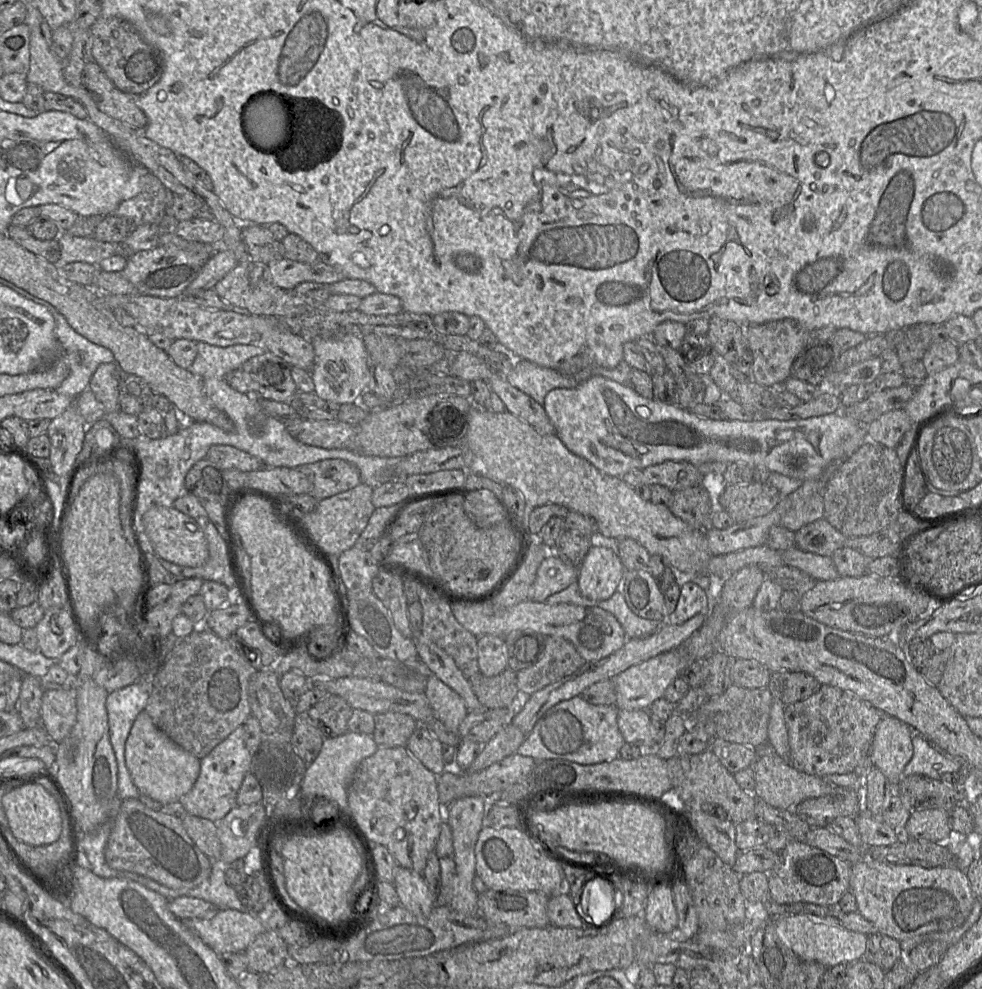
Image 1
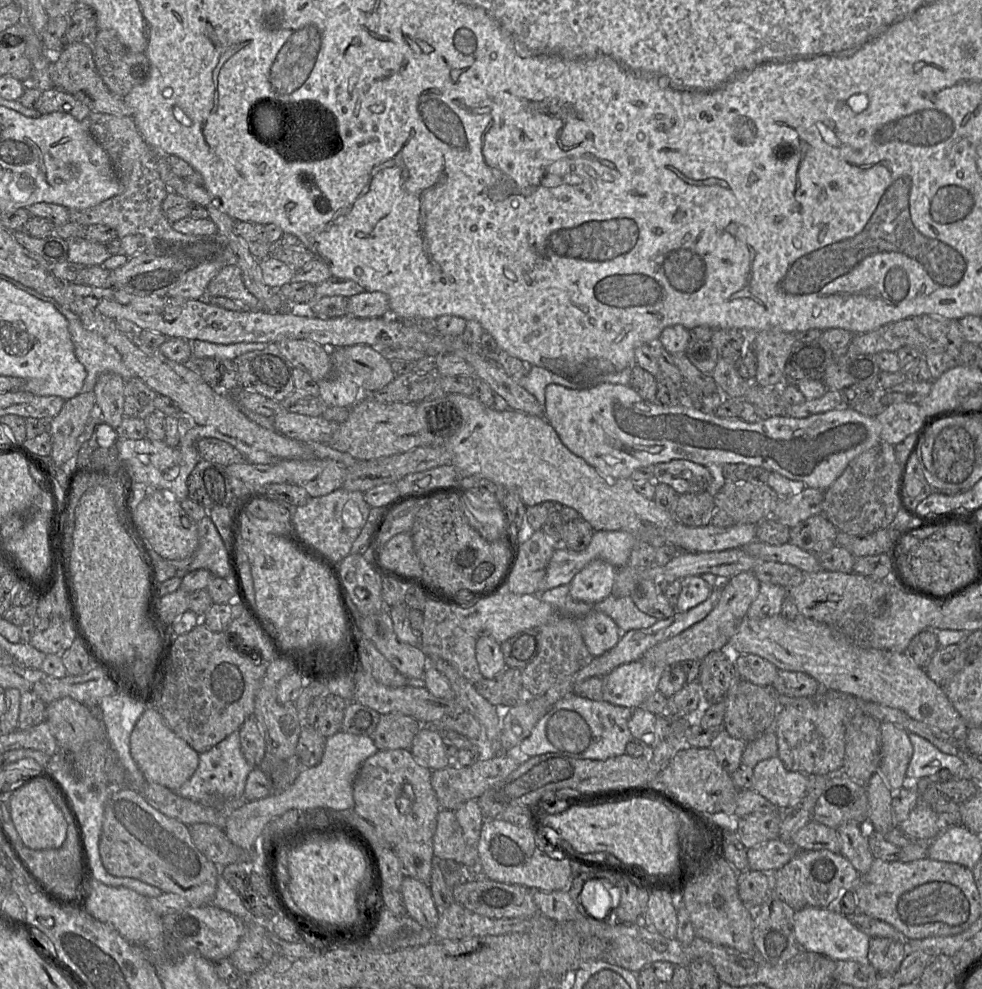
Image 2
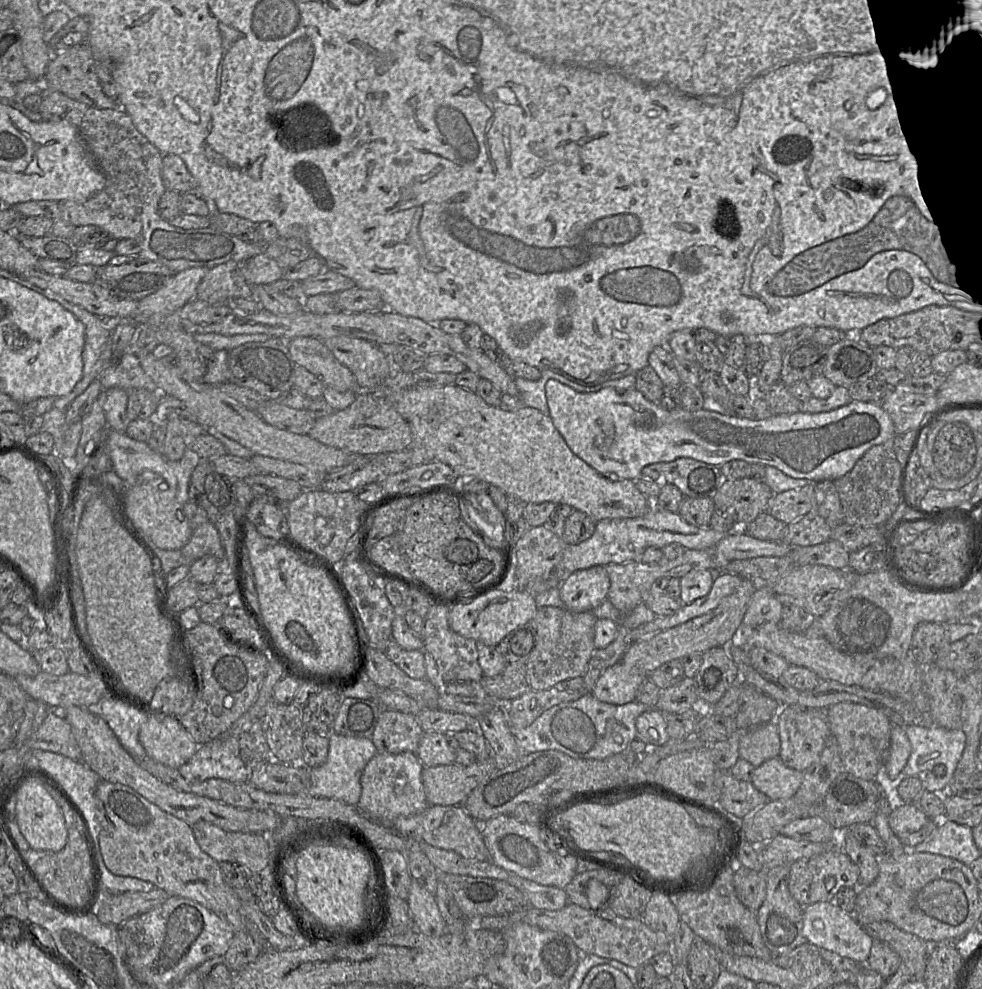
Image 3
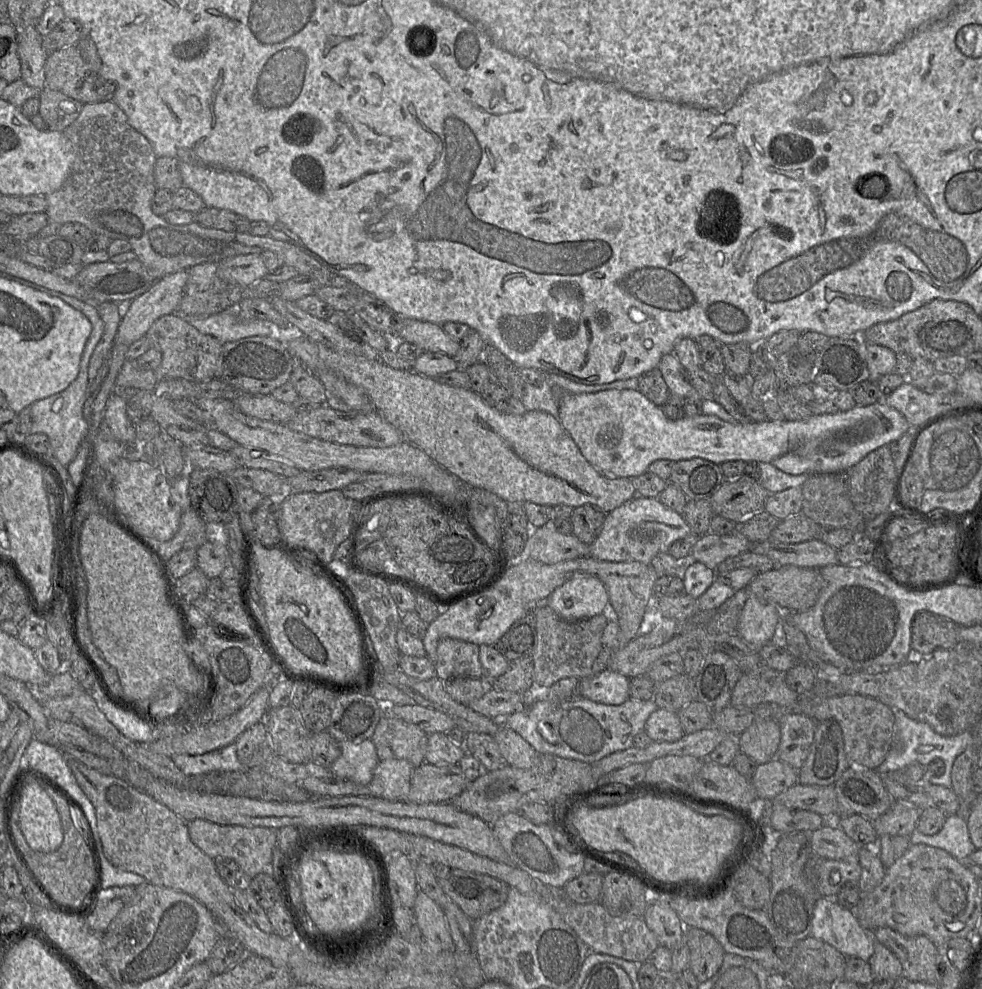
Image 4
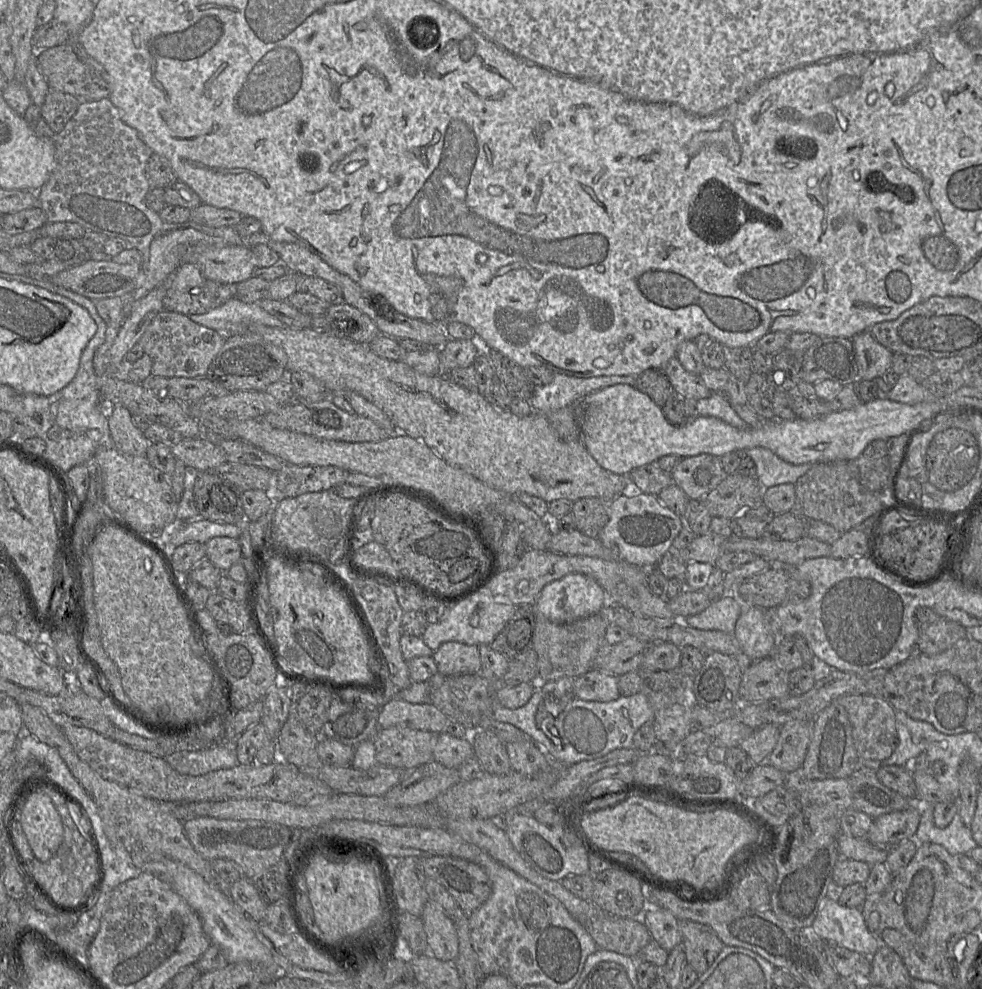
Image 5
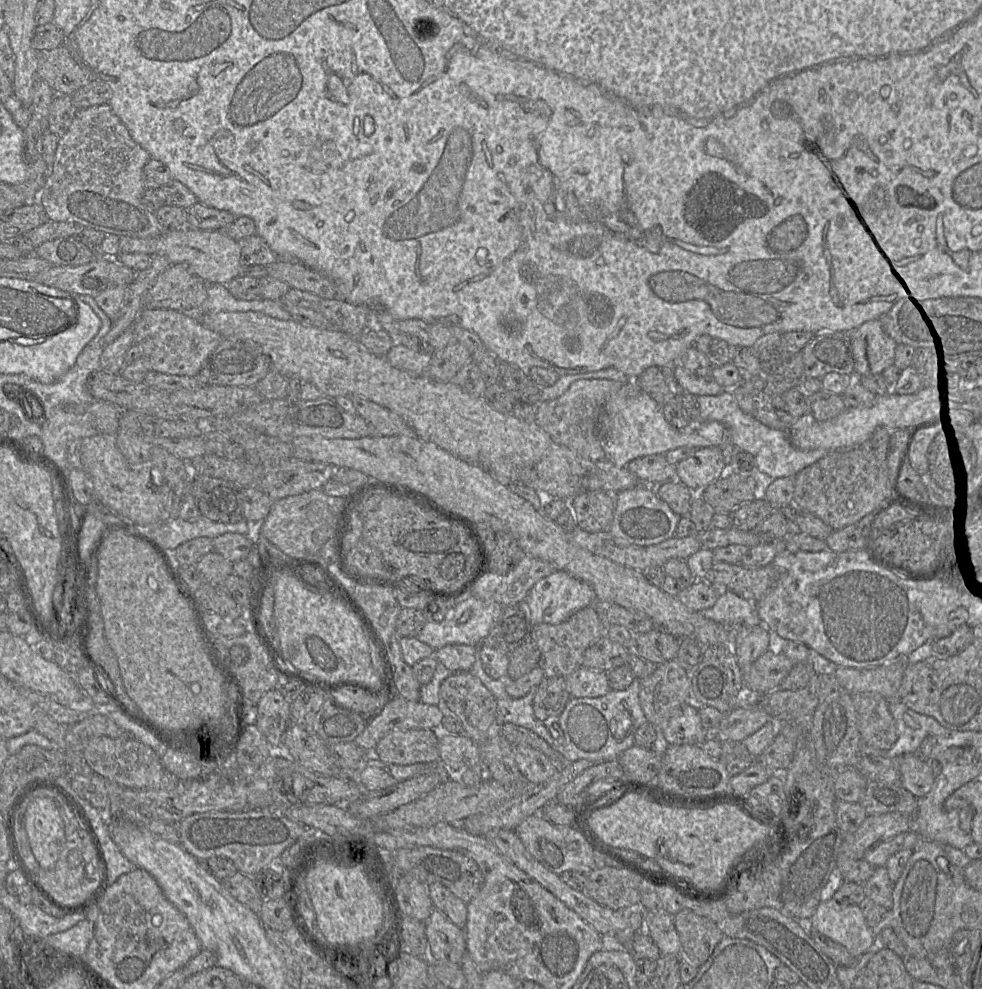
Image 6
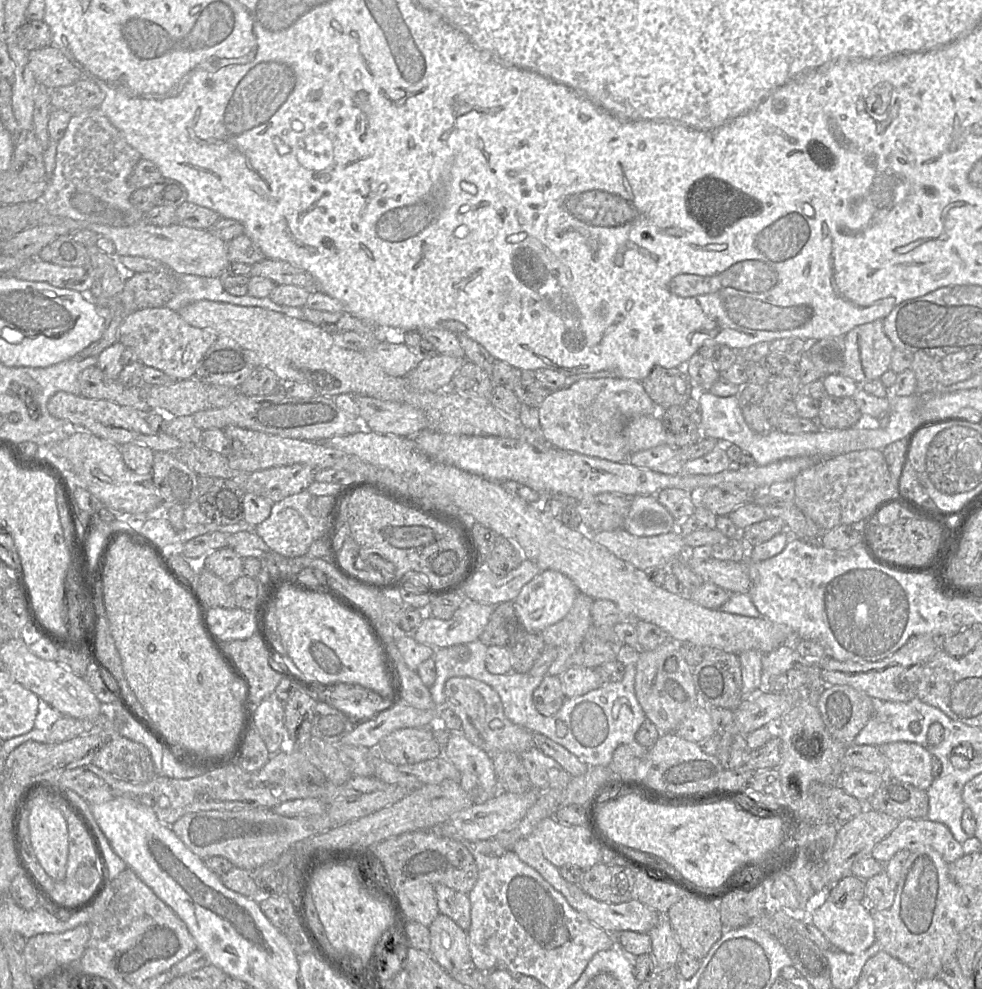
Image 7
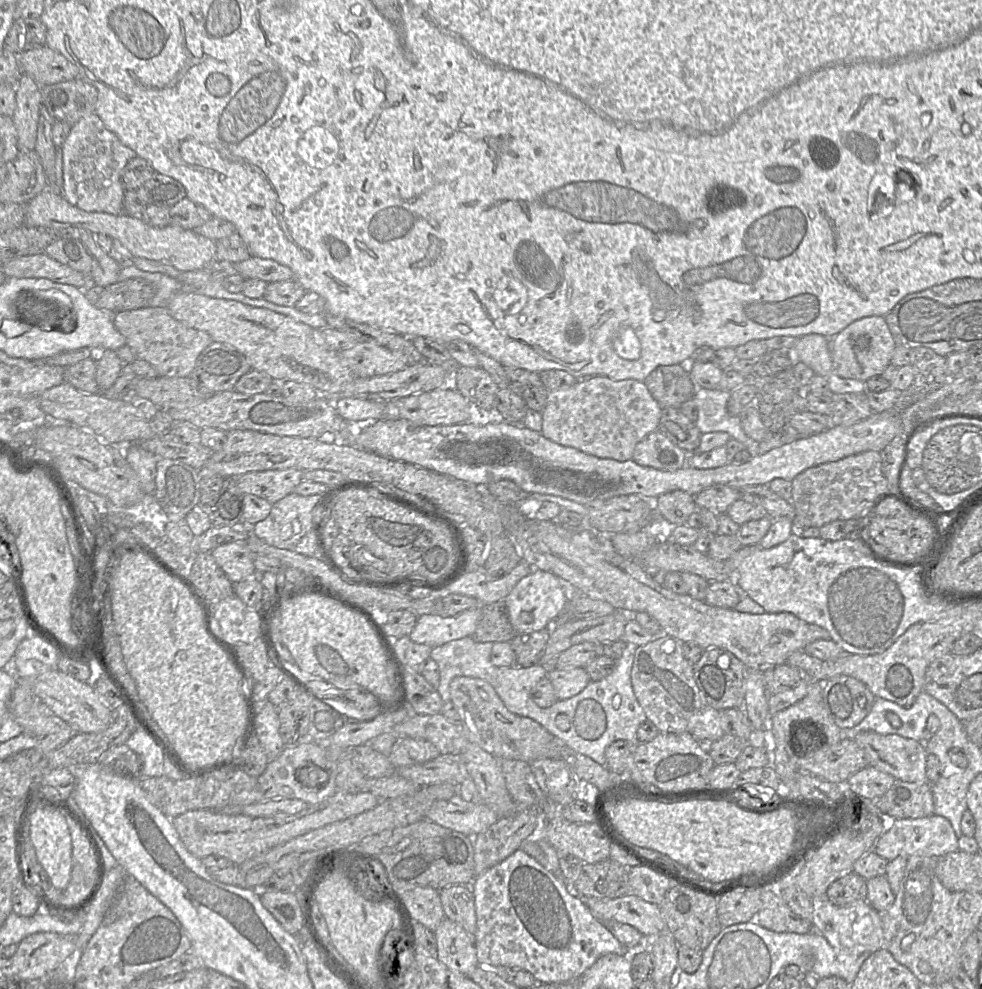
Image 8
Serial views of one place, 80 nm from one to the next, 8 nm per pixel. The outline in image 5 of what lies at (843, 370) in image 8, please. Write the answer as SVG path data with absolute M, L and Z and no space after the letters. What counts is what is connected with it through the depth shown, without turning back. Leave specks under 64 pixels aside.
M865 331L852 338L859 380L873 380L891 369L893 353Z

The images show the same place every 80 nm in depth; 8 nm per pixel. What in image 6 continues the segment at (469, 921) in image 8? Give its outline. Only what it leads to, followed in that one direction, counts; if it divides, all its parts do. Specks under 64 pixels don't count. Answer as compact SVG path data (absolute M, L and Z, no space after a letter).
M439 882L428 885L428 891L434 908L446 915L457 927L465 929L467 904Z

